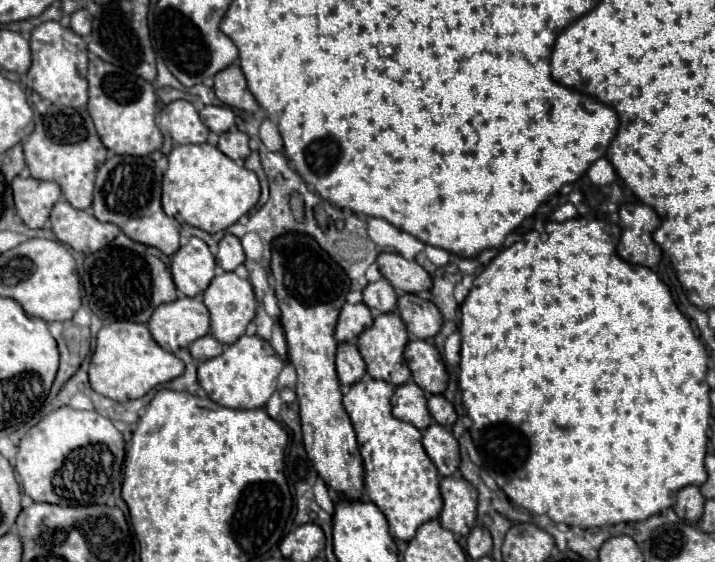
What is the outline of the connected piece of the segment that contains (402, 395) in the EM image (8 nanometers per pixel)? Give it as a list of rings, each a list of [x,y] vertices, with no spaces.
[[[412,380],[396,388],[392,396],[392,414],[398,420],[414,424],[418,430],[424,430],[432,424],[432,416],[426,408],[424,390]]]

